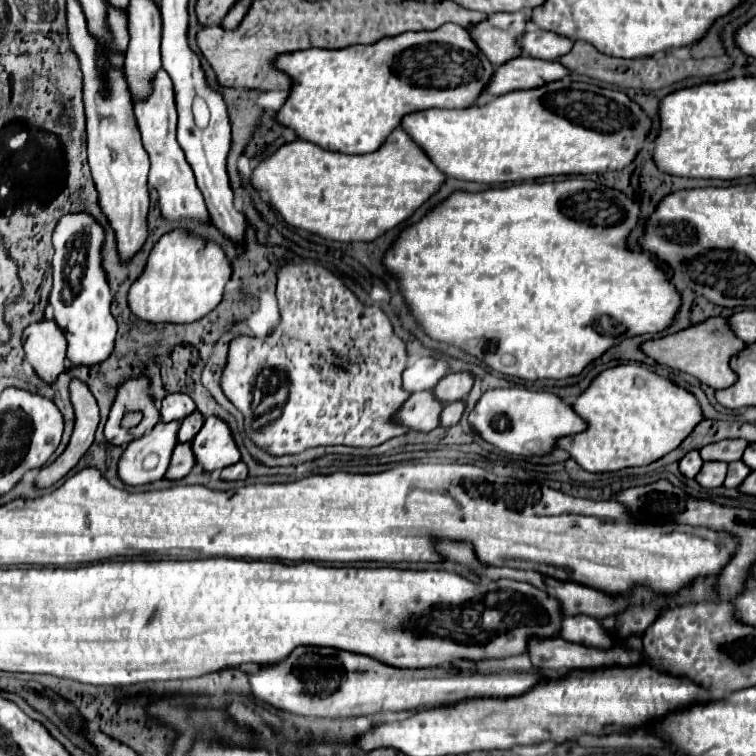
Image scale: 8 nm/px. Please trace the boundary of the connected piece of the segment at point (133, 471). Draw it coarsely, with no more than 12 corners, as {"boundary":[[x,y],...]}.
{"boundary":[[159,421],[131,441],[117,477],[131,487],[161,479],[179,423]]}

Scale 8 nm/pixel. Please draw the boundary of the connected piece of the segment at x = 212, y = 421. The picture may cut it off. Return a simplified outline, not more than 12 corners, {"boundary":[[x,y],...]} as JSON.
{"boundary":[[205,419],[193,437],[195,463],[205,473],[235,465],[241,455],[231,429]]}

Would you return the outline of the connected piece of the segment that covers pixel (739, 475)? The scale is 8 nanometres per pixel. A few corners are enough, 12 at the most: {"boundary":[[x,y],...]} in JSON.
{"boundary":[[743,461],[727,469],[725,487],[739,487],[751,469]]}

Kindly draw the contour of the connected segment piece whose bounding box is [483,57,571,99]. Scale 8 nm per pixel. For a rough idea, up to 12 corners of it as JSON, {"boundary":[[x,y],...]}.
{"boundary":[[517,57],[497,67],[483,95],[537,89],[571,71],[559,61]]}

